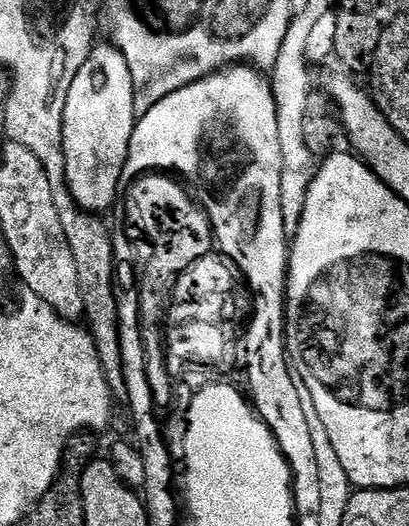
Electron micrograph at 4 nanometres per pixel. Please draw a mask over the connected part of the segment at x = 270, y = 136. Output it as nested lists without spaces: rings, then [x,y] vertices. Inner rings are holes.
[[[231,65],[221,73],[206,76],[152,105],[134,125],[122,179],[136,177],[142,167],[179,167],[194,179],[200,188],[197,202],[203,211],[214,215],[212,225],[222,235],[222,247],[246,267],[246,275],[258,287],[258,319],[250,323],[250,331],[260,333],[260,309],[264,297],[286,309],[286,269],[288,266],[288,236],[284,216],[280,214],[280,144],[277,129],[276,101],[271,80],[249,65]]]

